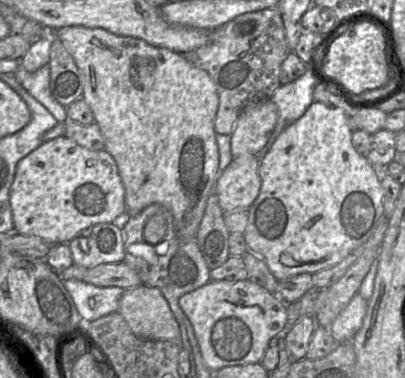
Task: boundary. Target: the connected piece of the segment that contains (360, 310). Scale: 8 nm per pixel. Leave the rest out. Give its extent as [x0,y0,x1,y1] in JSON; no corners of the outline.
[330,294,367,343]

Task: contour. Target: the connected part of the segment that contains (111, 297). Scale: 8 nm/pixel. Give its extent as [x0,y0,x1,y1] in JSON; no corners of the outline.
[63,279,125,322]

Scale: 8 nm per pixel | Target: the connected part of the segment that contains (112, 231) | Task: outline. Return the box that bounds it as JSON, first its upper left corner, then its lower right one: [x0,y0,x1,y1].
[68,223,125,268]

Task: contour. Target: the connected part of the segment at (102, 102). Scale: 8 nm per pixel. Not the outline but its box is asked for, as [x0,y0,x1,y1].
[53,26,219,240]

